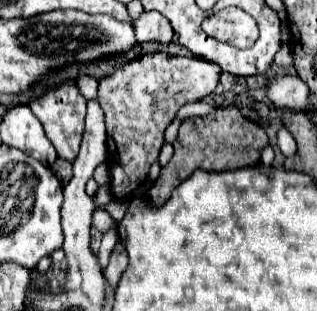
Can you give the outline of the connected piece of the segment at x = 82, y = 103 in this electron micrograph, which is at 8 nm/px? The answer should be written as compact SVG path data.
M64 83L58 89L46 93L42 99L32 101L30 109L42 123L46 137L58 151L58 157L72 163L80 151L82 133L84 133L84 117L86 117L86 99L80 95L78 87L74 83Z

